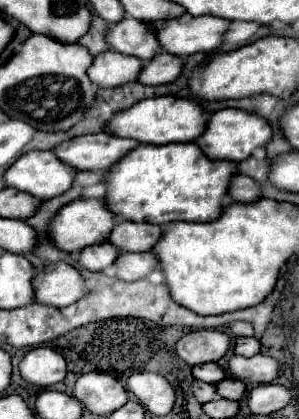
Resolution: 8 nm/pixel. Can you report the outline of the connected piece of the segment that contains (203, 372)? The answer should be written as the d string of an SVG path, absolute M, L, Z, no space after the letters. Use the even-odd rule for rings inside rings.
M214 362L194 366L194 368L192 368L192 376L194 376L196 380L208 382L208 384L216 384L216 382L220 382L220 380L226 378L224 370L222 370L218 364L214 364Z

